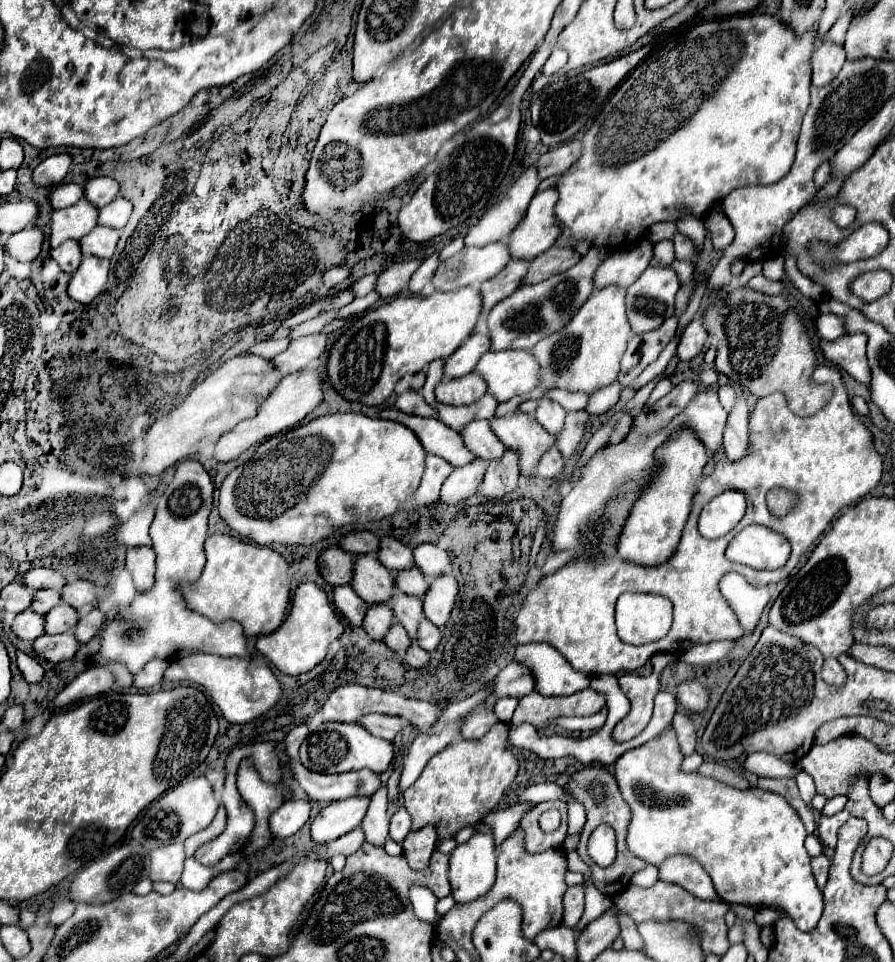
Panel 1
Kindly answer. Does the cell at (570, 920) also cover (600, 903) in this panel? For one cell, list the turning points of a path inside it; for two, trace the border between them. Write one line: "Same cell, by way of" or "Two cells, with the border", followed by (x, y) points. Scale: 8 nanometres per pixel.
Two cells, with the border (573, 928), (574, 926), (576, 926), (576, 924), (579, 924), (580, 918), (584, 913), (585, 891), (587, 890), (587, 885), (589, 883)

